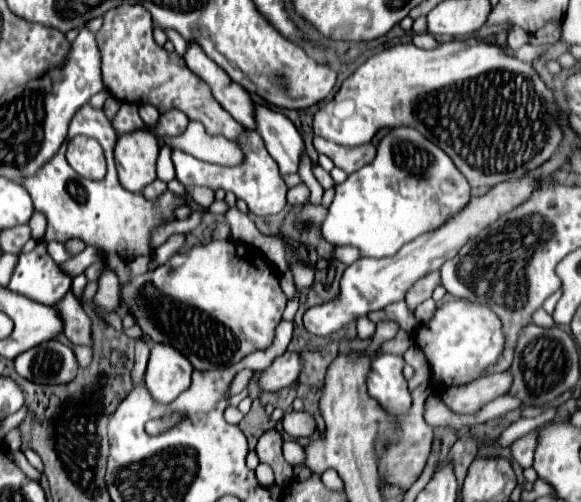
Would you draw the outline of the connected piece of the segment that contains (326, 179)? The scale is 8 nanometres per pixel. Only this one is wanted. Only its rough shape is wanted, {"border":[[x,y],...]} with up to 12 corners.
{"border":[[313,164],[313,176],[325,190],[335,186],[331,174]]}

